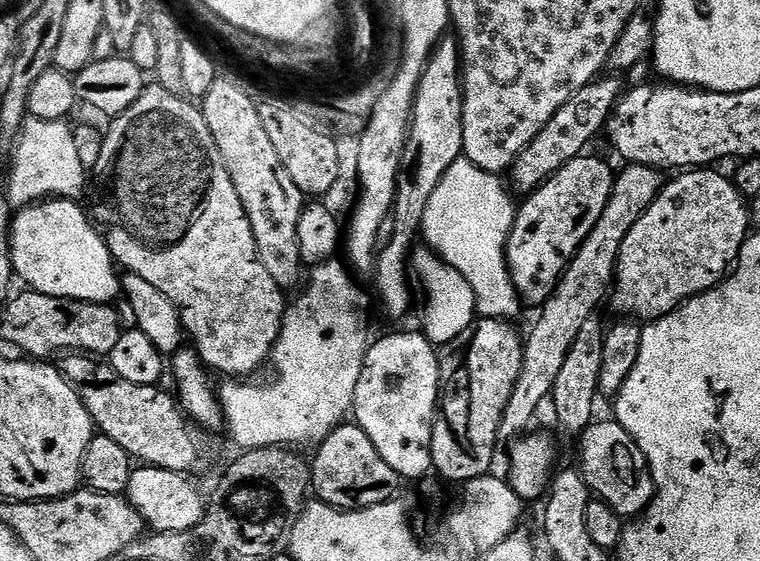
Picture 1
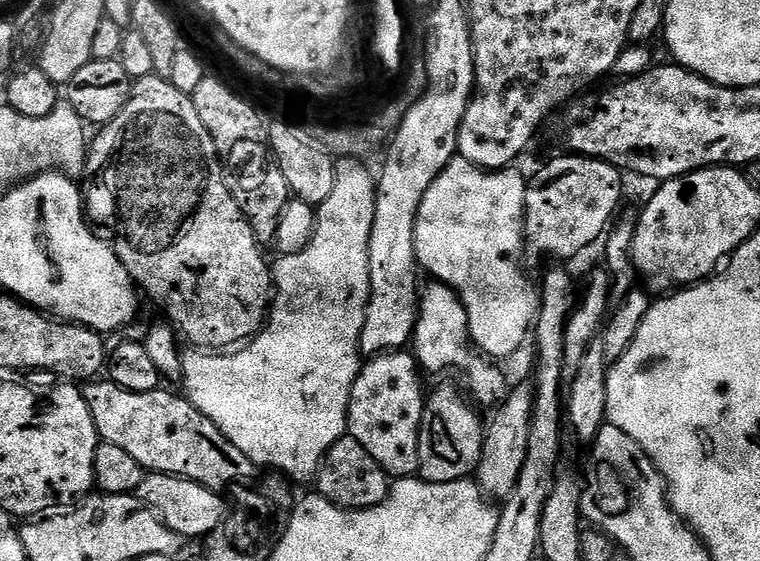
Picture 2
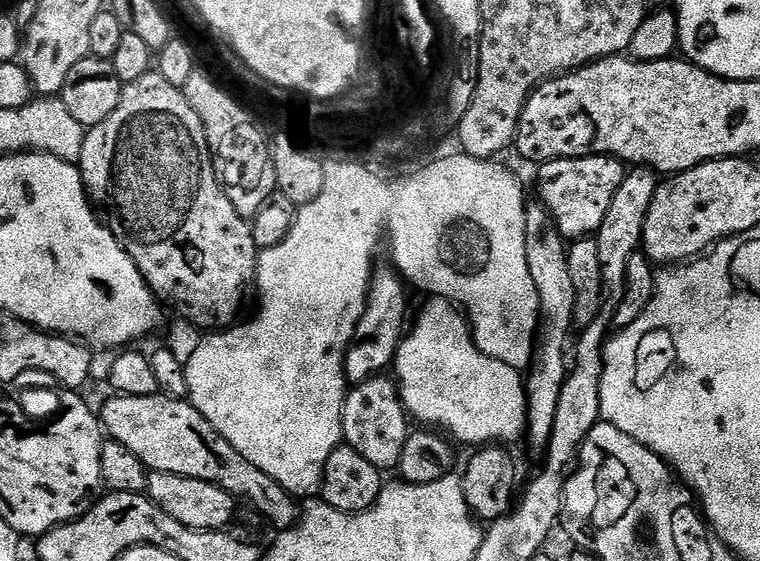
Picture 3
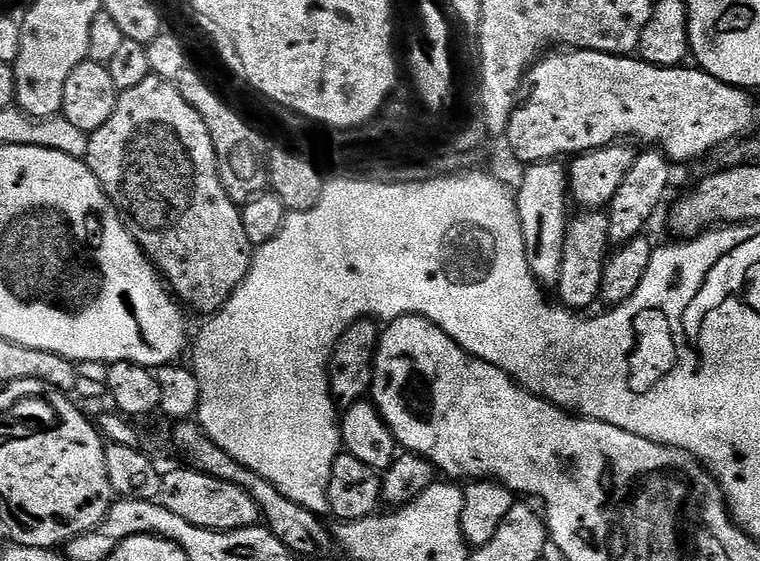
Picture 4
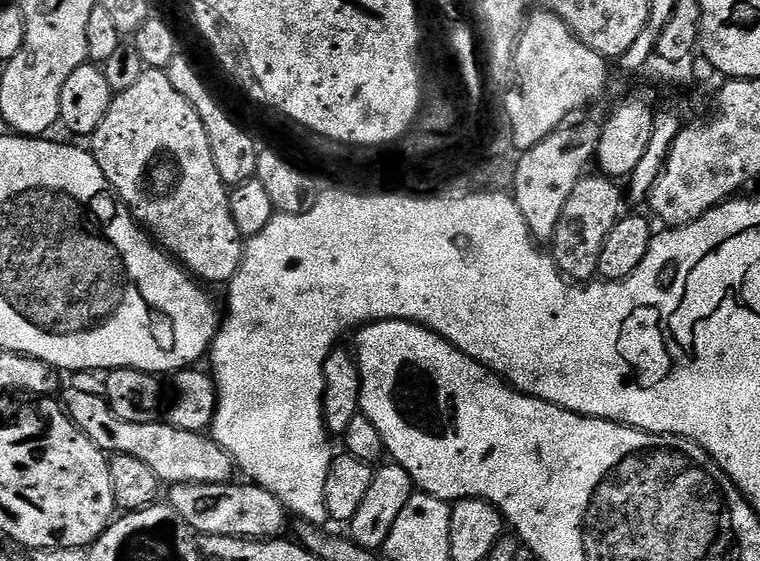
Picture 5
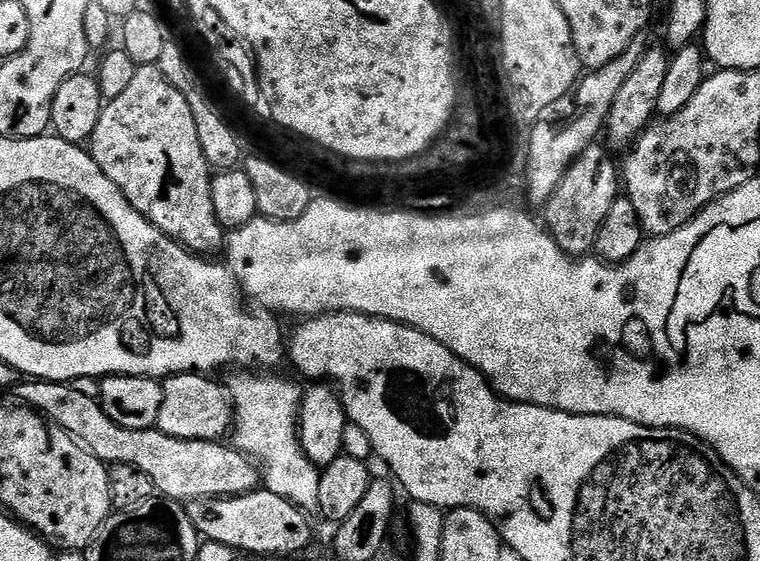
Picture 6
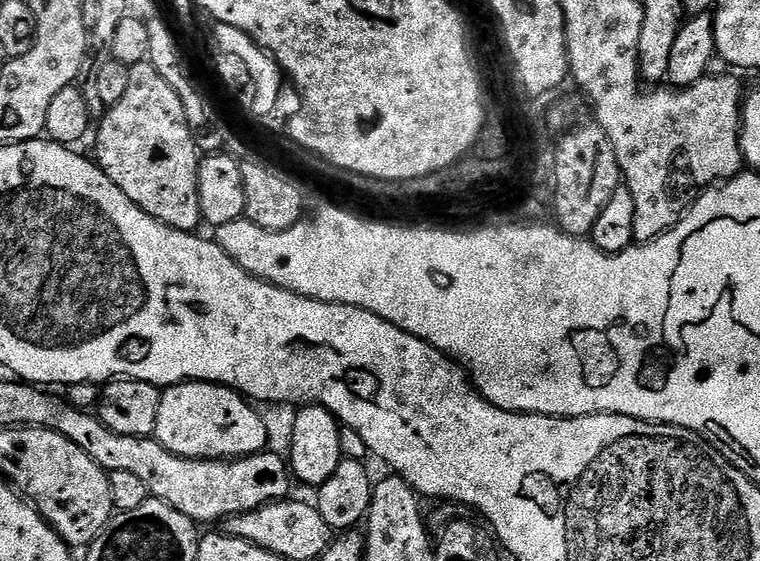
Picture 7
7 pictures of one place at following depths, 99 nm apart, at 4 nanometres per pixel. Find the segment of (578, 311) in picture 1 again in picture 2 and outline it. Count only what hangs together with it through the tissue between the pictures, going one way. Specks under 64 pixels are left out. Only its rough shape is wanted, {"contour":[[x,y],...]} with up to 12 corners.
{"contour":[[515,385],[487,425],[478,483],[508,497],[526,462],[536,394]]}

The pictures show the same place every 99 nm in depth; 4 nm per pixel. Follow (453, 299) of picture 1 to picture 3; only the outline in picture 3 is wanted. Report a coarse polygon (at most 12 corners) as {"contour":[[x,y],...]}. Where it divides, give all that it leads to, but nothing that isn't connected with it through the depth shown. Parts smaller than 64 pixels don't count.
{"contour":[[429,299],[394,379],[409,417],[457,445],[512,446],[528,426],[521,369]]}

